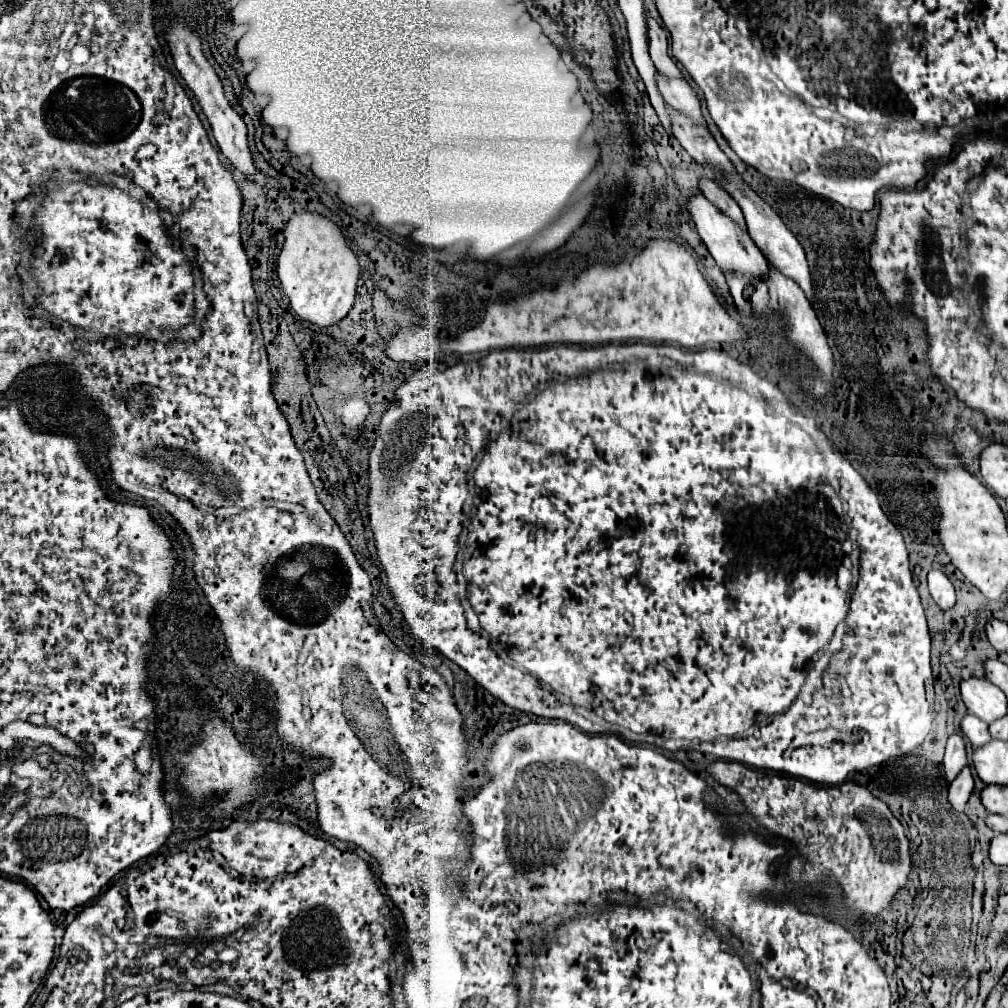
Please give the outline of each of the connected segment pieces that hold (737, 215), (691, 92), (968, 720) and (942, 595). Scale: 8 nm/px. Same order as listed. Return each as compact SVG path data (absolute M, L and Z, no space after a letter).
M704 178L700 182L700 188L702 188L702 194L718 208L722 208L722 212L726 212L726 216L730 216L730 220L734 220L738 226L746 228L746 222L744 222L744 216L742 216L742 210L738 208L738 204L734 202L732 196L728 196L728 192L724 192L722 188L718 188L712 180Z
M658 76L658 90L660 90L660 94L662 94L662 98L666 100L668 106L682 112L684 116L688 116L696 124L708 128L708 124L706 124L706 120L702 116L700 98L698 98L696 90L686 80Z
M968 714L964 720L962 720L962 732L968 736L968 740L972 742L974 748L982 746L982 744L988 744L992 740L990 732L988 732L988 724L978 720L976 716Z
M932 570L932 572L928 574L928 590L930 590L934 602L936 602L942 610L948 610L948 608L954 606L954 602L956 602L954 586L952 586L952 582L946 578L944 572Z

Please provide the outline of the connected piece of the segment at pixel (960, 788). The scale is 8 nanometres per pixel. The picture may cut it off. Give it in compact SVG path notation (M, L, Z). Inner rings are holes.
M966 766L960 772L960 776L950 782L950 790L948 790L948 800L950 800L950 804L956 812L964 810L972 790L974 790L974 778L972 778L972 772L970 772L970 766Z

